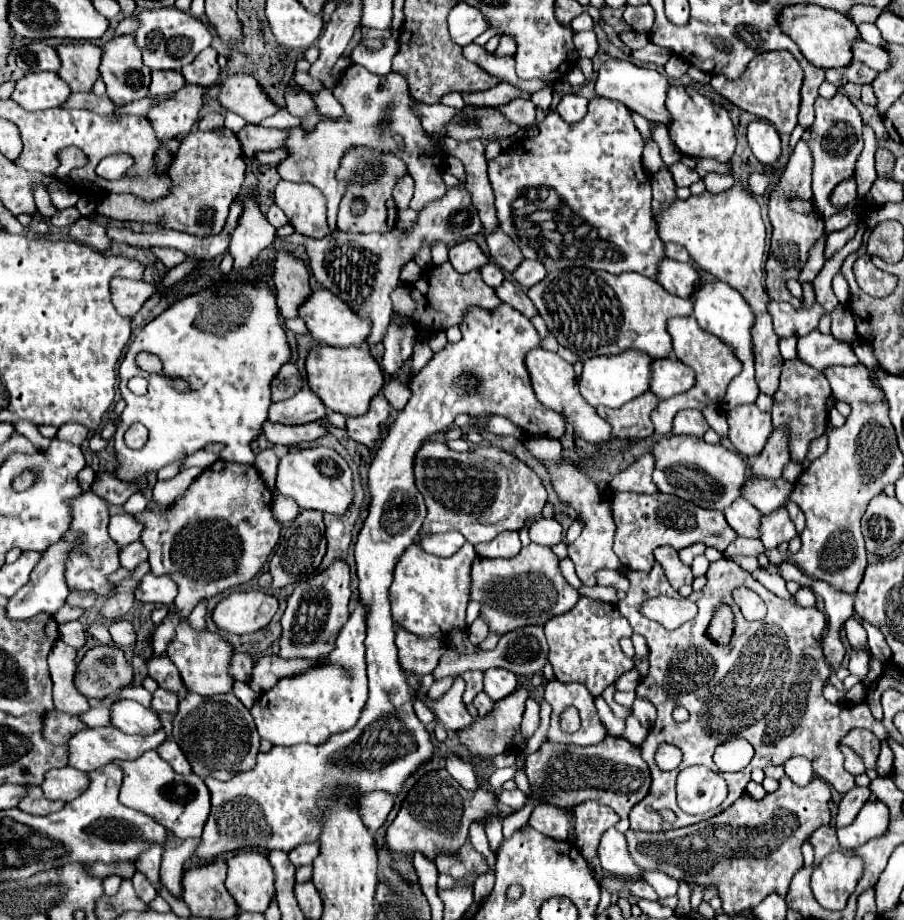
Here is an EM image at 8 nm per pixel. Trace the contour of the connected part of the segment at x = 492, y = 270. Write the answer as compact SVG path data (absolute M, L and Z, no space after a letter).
M489 262L485 268L481 268L481 276L483 276L483 282L487 282L487 286L491 286L491 288L499 288L499 284L505 280L505 274L493 262Z

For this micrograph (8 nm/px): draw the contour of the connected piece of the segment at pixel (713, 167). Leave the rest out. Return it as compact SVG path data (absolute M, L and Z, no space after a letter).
M699 160L699 164L697 164L695 170L697 170L699 178L703 179L709 172L717 172L717 174L729 172L729 164L719 164L717 160Z

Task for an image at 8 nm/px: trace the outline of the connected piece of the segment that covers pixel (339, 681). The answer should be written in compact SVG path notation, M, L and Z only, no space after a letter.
M359 600L347 624L339 632L337 648L323 658L323 664L299 676L281 680L275 688L265 692L251 708L251 716L259 736L279 746L295 744L323 744L329 736L345 732L361 716L367 702L367 674L365 674L365 636L367 636L367 606Z

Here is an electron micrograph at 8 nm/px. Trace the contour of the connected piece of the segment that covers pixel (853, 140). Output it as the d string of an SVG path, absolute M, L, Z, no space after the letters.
M837 92L831 100L817 98L815 112L817 112L815 122L811 128L805 130L803 140L813 150L813 198L819 214L823 218L829 218L835 214L835 206L831 206L829 202L831 190L839 184L839 180L847 180L853 176L855 162L863 150L863 138L861 138L863 120L859 110L851 104L851 100L843 92Z

